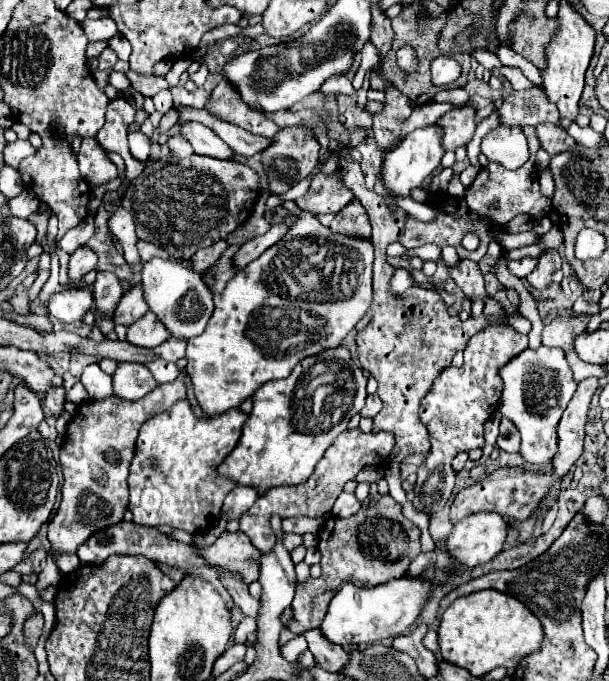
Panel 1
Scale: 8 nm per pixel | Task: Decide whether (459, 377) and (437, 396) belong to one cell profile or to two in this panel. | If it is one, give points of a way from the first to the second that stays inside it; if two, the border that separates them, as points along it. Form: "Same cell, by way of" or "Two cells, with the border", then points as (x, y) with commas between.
Same cell, by way of (456, 399)

